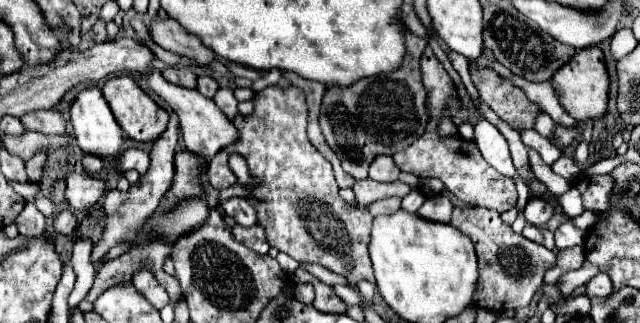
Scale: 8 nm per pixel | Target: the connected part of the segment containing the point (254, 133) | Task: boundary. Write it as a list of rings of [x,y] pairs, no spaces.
[[[269,86],[261,90],[255,98],[255,110],[253,114],[247,116],[247,130],[241,132],[241,150],[247,158],[251,178],[255,180],[253,190],[245,196],[245,200],[257,210],[257,224],[265,228],[265,236],[269,246],[275,246],[277,250],[289,254],[297,262],[317,262],[325,268],[329,268],[335,274],[341,274],[349,280],[349,284],[357,284],[361,280],[369,280],[375,284],[369,252],[367,252],[367,242],[369,242],[369,206],[375,200],[389,198],[389,196],[399,196],[403,198],[411,188],[399,180],[395,182],[377,182],[371,178],[357,180],[353,186],[357,206],[347,204],[339,196],[339,186],[333,176],[333,166],[331,162],[309,142],[307,138],[307,100],[305,94],[291,86],[287,90]]]

